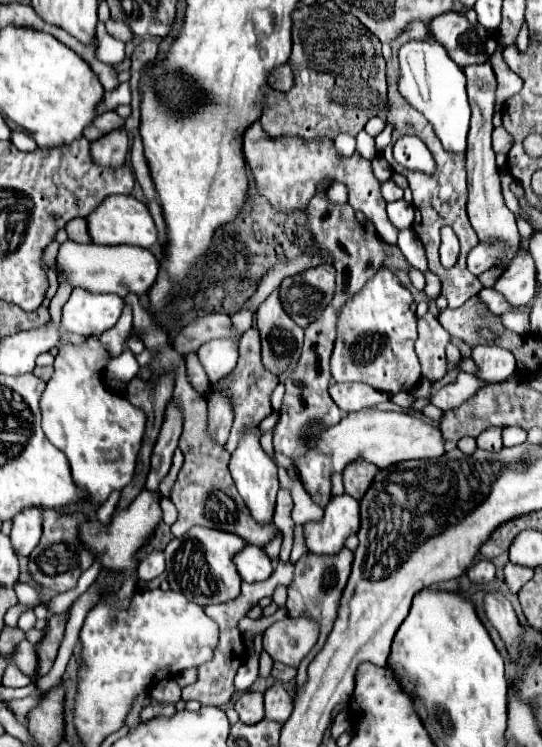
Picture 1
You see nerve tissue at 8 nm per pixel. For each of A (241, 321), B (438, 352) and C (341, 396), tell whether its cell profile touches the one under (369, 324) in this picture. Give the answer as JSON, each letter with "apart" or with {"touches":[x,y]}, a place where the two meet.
{"A":"apart","B":{"touches":[415,349]},"C":{"touches":[364,383]}}

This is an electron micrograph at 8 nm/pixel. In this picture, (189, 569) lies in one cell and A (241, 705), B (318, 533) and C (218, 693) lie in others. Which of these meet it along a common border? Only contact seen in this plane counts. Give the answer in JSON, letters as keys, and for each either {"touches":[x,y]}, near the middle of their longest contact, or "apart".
{"A":"apart","B":"apart","C":{"touches":[226,600]}}

